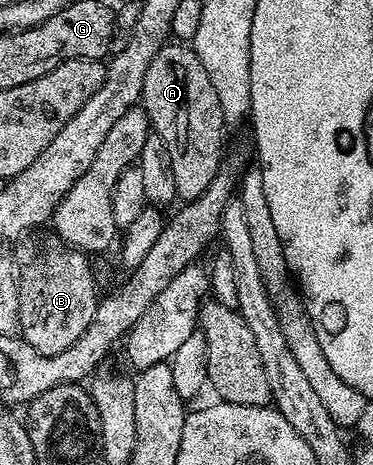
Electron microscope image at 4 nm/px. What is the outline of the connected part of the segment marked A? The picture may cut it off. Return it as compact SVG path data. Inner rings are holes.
M168 44L153 56L153 64L149 64L149 72L145 72L141 108L149 116L152 131L168 146L178 197L200 198L205 188L213 184L224 160L225 123L209 72L201 68L201 60L197 60L190 45Z

